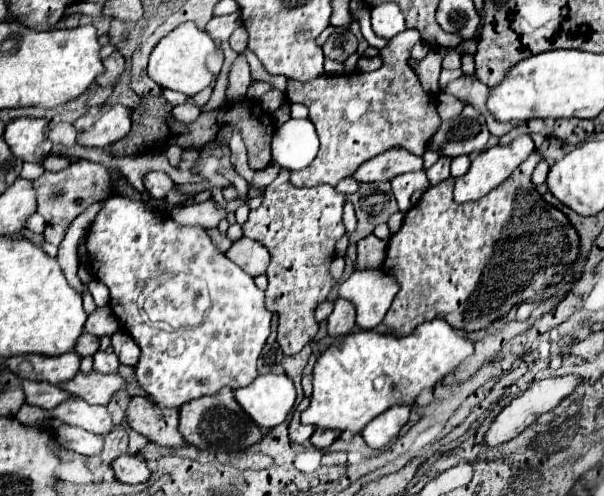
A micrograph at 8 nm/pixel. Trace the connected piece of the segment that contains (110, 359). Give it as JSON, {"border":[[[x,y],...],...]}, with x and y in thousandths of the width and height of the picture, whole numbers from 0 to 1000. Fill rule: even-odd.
{"border":[[[164,708],[154,716],[154,744],[164,748],[164,752],[194,752],[197,744],[197,724],[190,712],[174,712],[174,708]]]}

